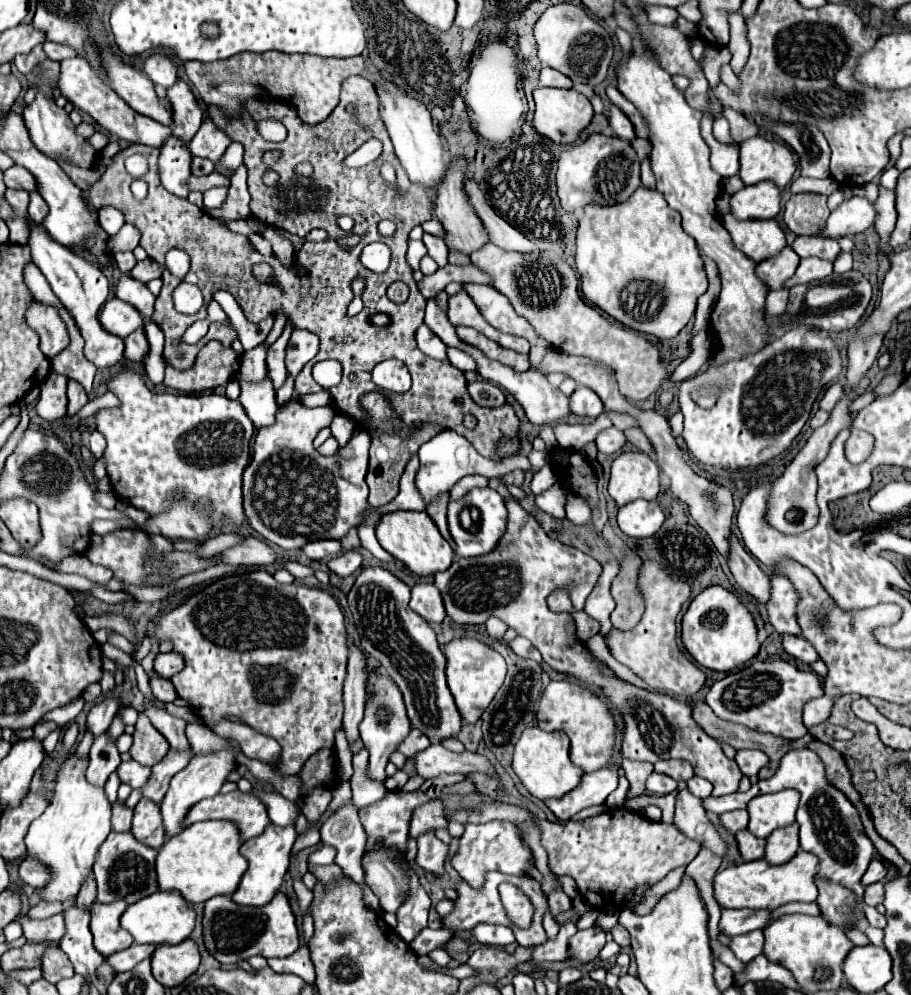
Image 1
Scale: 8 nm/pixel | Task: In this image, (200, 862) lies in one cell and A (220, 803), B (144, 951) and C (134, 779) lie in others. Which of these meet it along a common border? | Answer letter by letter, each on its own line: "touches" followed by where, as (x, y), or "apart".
A: touches (220, 819)
B: apart
C: apart

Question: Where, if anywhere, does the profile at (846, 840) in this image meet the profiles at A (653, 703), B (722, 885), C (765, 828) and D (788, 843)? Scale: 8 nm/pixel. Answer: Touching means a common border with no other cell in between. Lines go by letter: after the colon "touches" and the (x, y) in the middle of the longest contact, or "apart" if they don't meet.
A: touches (724, 795)
B: touches (814, 855)
C: touches (777, 791)
D: touches (799, 834)

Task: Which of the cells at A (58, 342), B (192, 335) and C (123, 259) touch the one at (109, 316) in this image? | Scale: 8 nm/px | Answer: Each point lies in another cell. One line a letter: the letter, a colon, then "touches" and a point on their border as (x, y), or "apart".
A: apart
B: apart
C: apart

